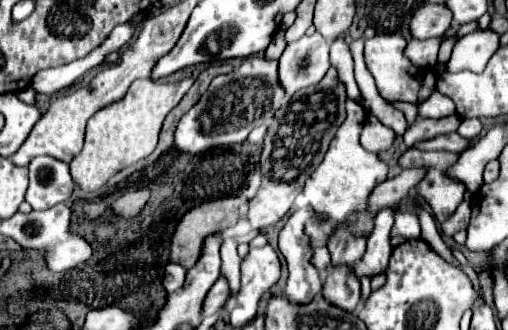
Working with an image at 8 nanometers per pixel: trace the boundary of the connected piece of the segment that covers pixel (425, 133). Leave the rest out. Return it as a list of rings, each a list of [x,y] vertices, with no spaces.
[[[456,113],[440,117],[440,119],[424,119],[424,117],[416,117],[416,121],[406,129],[404,133],[404,143],[406,147],[412,147],[416,141],[424,141],[424,139],[432,139],[436,135],[444,135],[450,131],[456,131],[460,125],[460,119]]]

